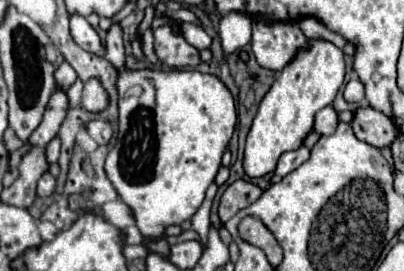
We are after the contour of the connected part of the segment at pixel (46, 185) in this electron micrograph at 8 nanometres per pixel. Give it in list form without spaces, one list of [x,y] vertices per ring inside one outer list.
[[[46,172],[40,180],[38,180],[38,196],[40,198],[46,198],[46,196],[52,196],[54,192],[54,186],[56,186],[56,180]]]

